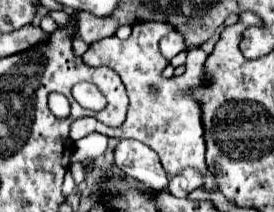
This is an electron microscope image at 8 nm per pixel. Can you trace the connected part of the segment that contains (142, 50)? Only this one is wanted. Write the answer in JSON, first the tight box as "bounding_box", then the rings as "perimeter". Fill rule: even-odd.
{"bounding_box":[70,21,212,175],"perimeter":[[[144,21],[134,25],[132,35],[126,41],[120,41],[118,37],[106,37],[90,45],[90,49],[82,55],[84,65],[112,67],[120,75],[122,83],[126,85],[126,91],[130,97],[130,111],[128,111],[126,123],[122,123],[116,129],[106,127],[104,123],[98,123],[92,117],[74,121],[70,129],[72,141],[78,141],[90,133],[102,133],[102,135],[118,137],[118,139],[138,139],[158,153],[162,167],[166,169],[168,175],[176,175],[178,171],[182,171],[182,167],[206,169],[202,107],[196,101],[192,91],[212,83],[212,77],[206,73],[206,67],[204,67],[208,55],[201,47],[189,51],[185,62],[186,73],[172,79],[164,79],[162,71],[166,69],[166,59],[162,57],[158,49],[158,41],[170,31],[174,31],[174,27],[168,21]],[[150,85],[158,85],[158,95],[150,93]]]}

